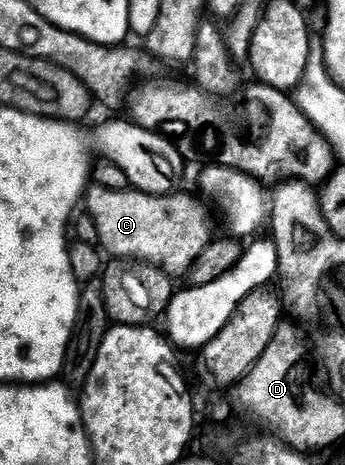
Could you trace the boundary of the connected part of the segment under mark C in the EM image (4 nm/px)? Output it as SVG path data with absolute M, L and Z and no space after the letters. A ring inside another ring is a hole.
M89 185L86 191L86 214L98 228L99 245L120 260L141 260L159 266L170 276L187 275L188 269L202 256L202 248L213 241L208 210L185 192L165 197L144 194L138 189L111 190Z

